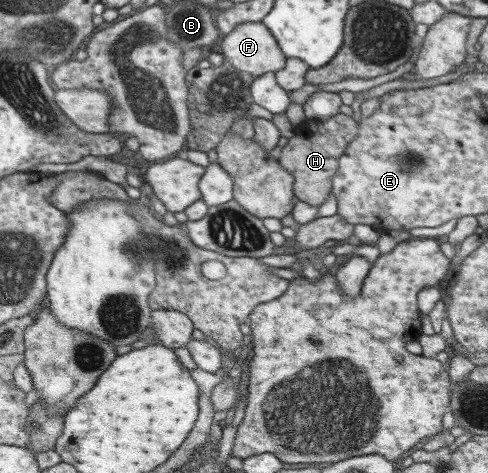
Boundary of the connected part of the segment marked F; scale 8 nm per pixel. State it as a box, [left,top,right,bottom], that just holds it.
[222,22,285,77]

